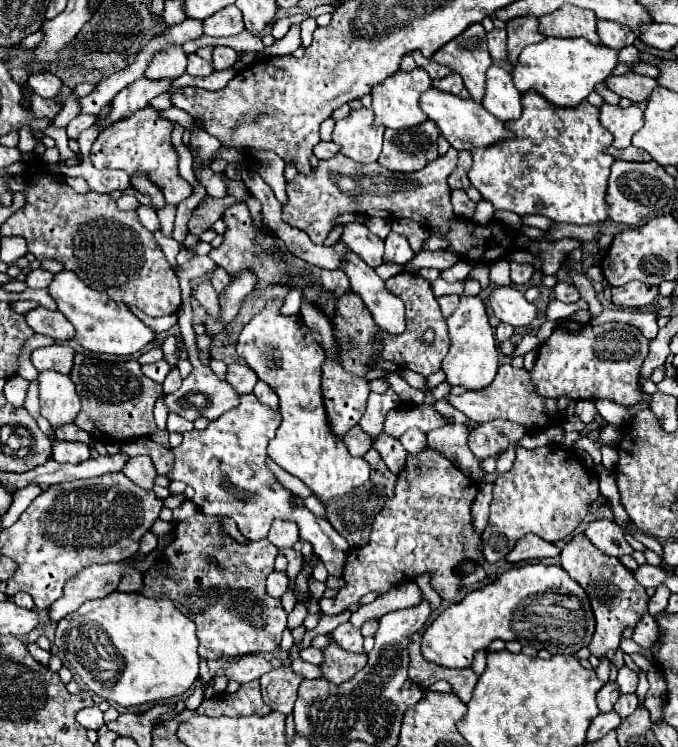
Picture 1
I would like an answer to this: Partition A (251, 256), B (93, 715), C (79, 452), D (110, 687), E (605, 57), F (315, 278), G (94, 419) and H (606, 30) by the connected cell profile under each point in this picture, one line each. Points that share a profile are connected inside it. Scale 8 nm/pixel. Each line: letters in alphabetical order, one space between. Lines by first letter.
A F
B
C
D
E
G
H

